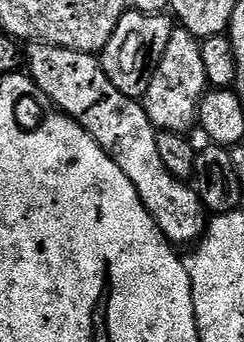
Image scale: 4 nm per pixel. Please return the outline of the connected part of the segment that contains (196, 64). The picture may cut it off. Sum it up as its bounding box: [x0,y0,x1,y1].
[143,27,209,133]

